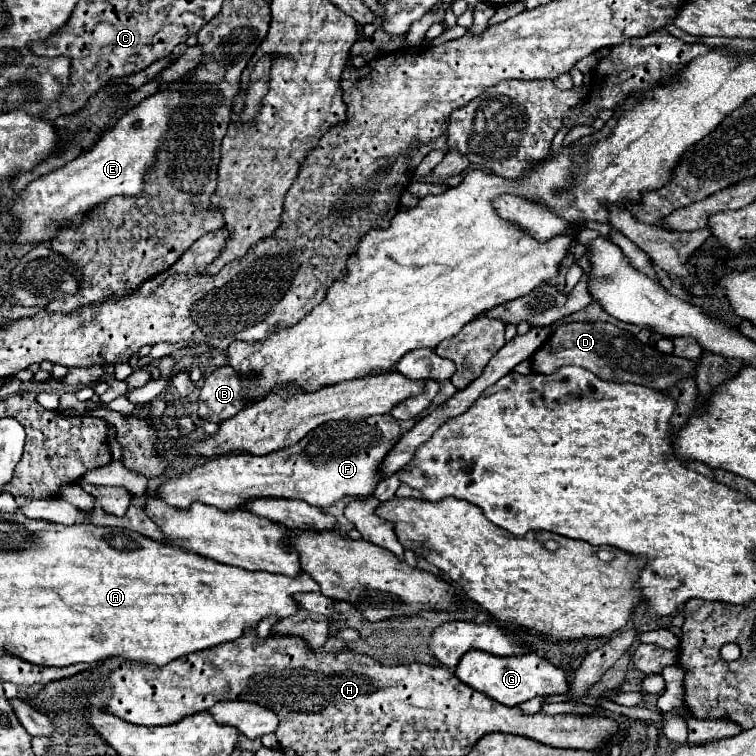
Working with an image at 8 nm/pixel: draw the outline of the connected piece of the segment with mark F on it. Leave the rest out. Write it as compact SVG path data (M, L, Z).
M391 414L361 420L325 422L301 438L295 446L265 454L227 454L171 478L157 494L175 508L189 508L193 500L221 510L235 510L239 502L257 496L297 498L311 506L327 508L345 496L371 496L381 476L381 464L389 450L399 442L399 422Z

